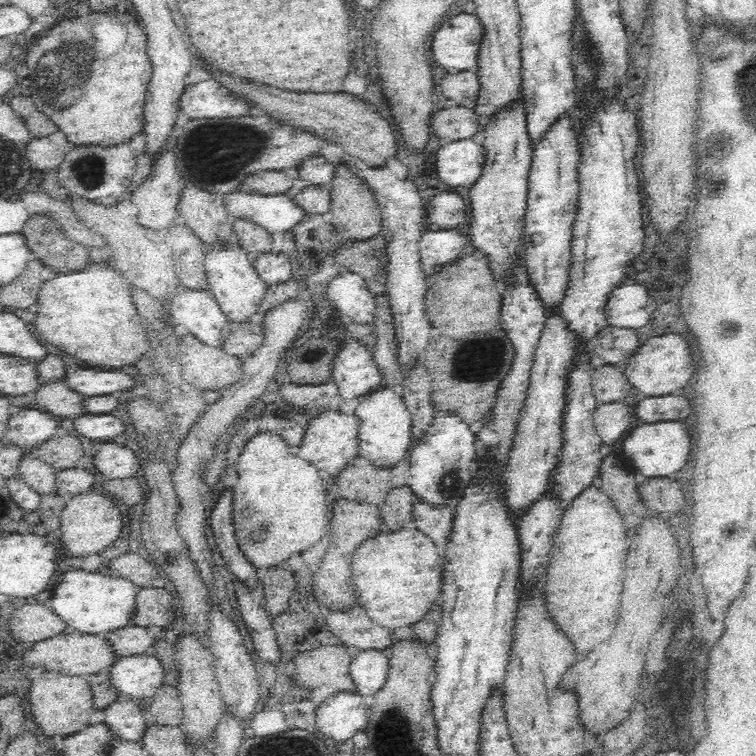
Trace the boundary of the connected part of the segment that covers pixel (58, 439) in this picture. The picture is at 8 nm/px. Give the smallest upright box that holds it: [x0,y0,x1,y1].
[29,432,84,471]

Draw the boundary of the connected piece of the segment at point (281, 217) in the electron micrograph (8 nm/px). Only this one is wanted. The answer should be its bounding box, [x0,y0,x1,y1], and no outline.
[221,192,304,232]

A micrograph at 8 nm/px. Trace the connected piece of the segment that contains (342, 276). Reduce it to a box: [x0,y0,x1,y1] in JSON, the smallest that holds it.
[328,270,377,349]

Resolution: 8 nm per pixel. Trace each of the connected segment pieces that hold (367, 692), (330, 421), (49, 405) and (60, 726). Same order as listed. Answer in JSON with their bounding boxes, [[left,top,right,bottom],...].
[[349,651,389,700],[295,410,361,477],[32,380,89,418],[29,671,122,737]]

